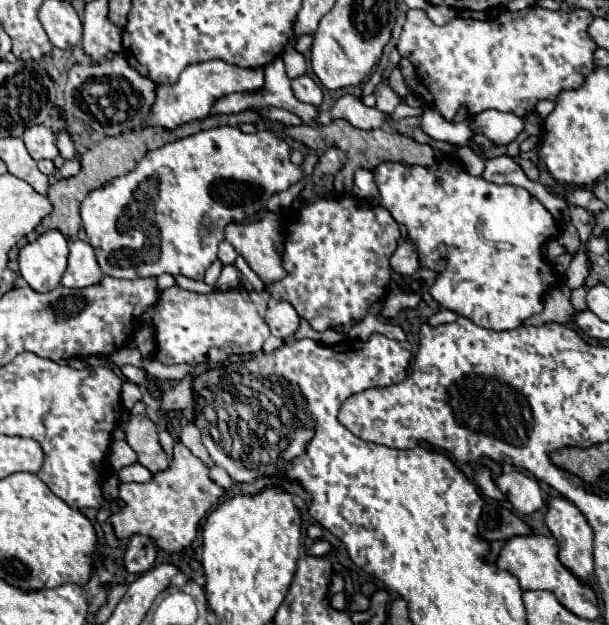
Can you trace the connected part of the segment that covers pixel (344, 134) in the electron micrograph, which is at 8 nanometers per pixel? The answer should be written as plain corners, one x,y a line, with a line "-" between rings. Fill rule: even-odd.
337,119
329,125
299,125
299,127
285,127
285,133
291,135
293,139
305,143
311,149
323,149
323,147
339,147
347,153
347,163
345,167
335,175
335,189
339,193
351,193
353,185
353,173
357,169
367,169
375,171
381,163
403,163
403,165
433,165
435,163
435,153
429,145
421,145
415,139
409,139
401,133
387,133
383,129
357,129
345,119

